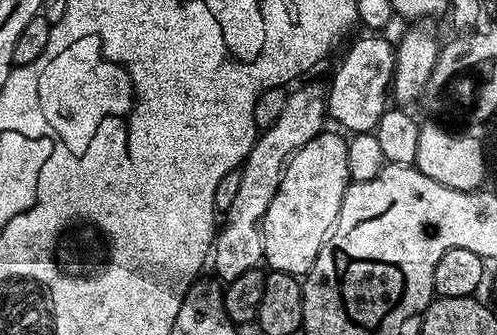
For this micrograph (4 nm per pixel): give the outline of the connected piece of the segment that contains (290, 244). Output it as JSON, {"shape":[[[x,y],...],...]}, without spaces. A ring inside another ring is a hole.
{"shape":[[[322,132],[316,139],[304,143],[304,147],[300,147],[300,151],[294,153],[282,173],[282,182],[272,203],[268,203],[268,211],[262,220],[262,242],[265,264],[267,266],[270,264],[269,268],[273,272],[291,273],[296,278],[309,273],[314,266],[316,255],[320,255],[320,247],[326,242],[331,229],[338,221],[344,191],[352,182],[348,171],[347,138],[341,132],[338,132],[339,134],[330,132]]]}

